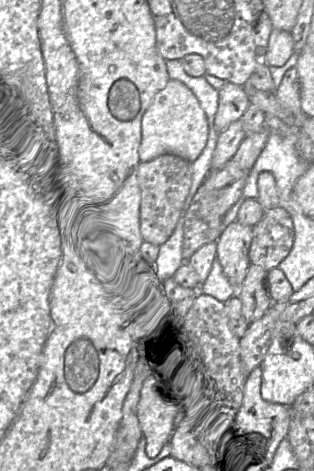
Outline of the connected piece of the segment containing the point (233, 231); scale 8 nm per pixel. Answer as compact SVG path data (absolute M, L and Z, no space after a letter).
M236 221L230 223L216 241L216 259L230 284L237 290L251 265L248 255L251 241L252 227Z

